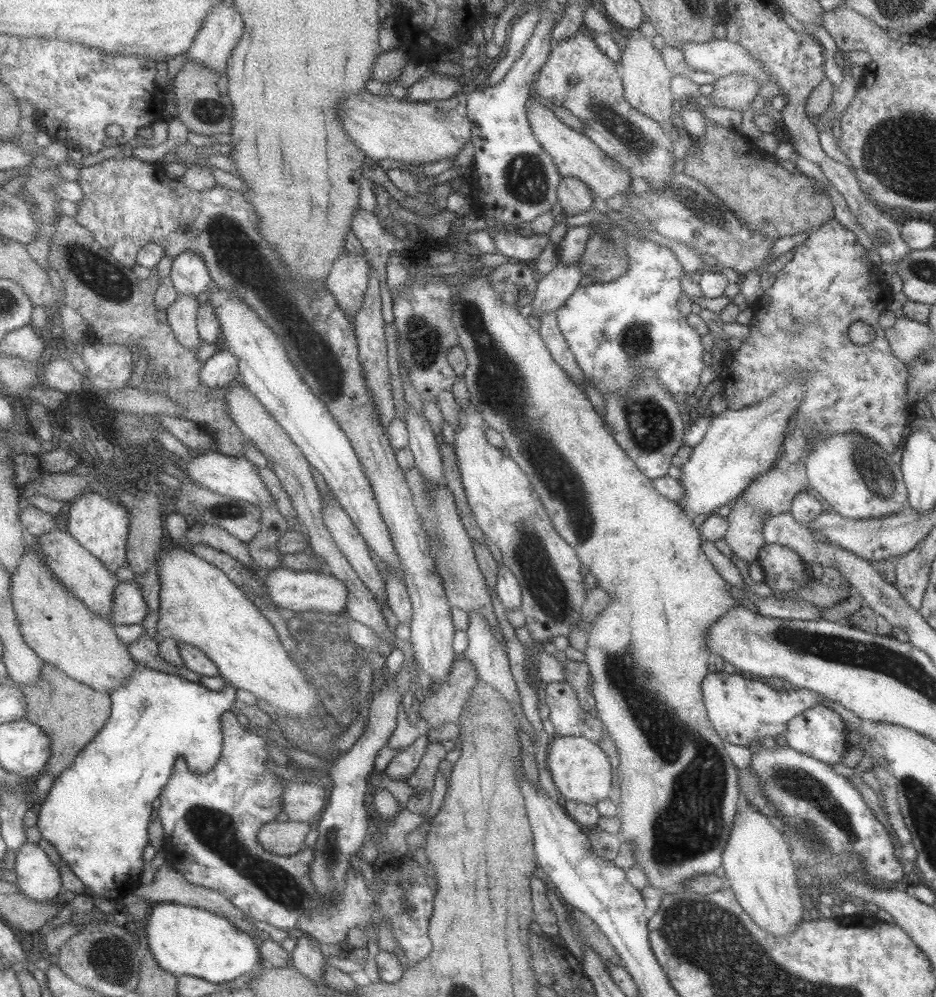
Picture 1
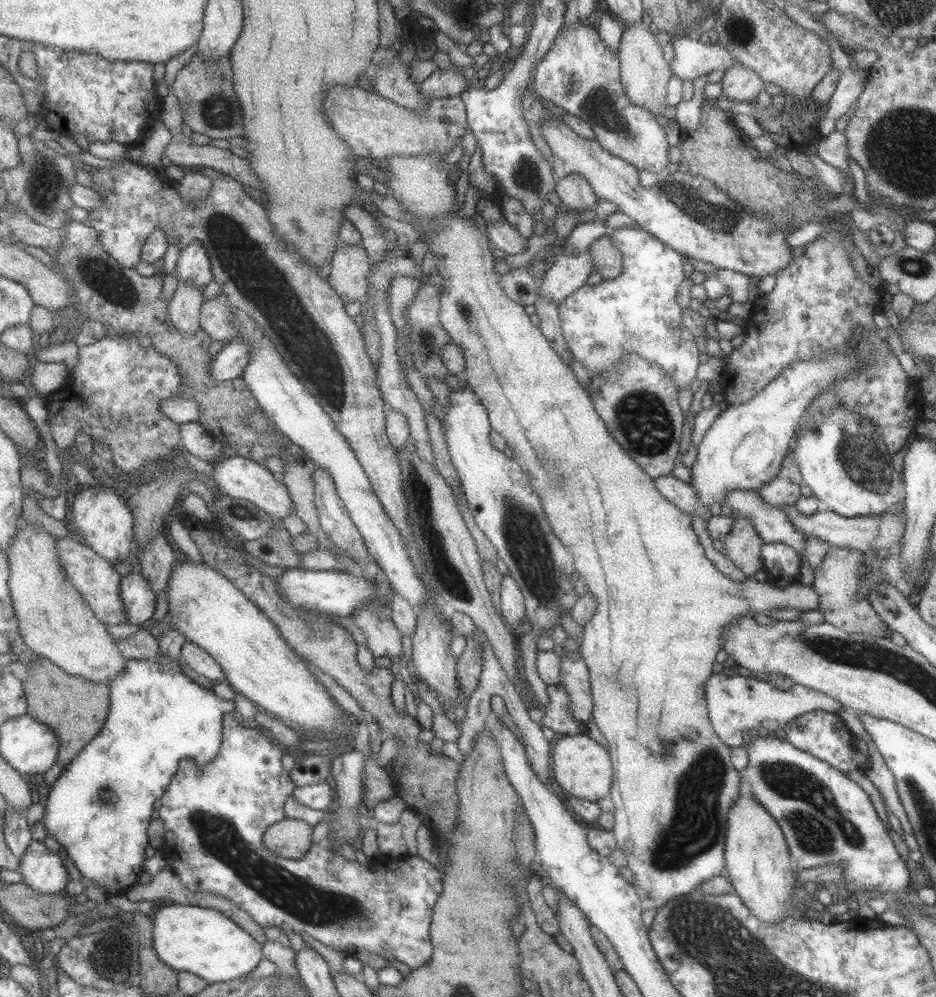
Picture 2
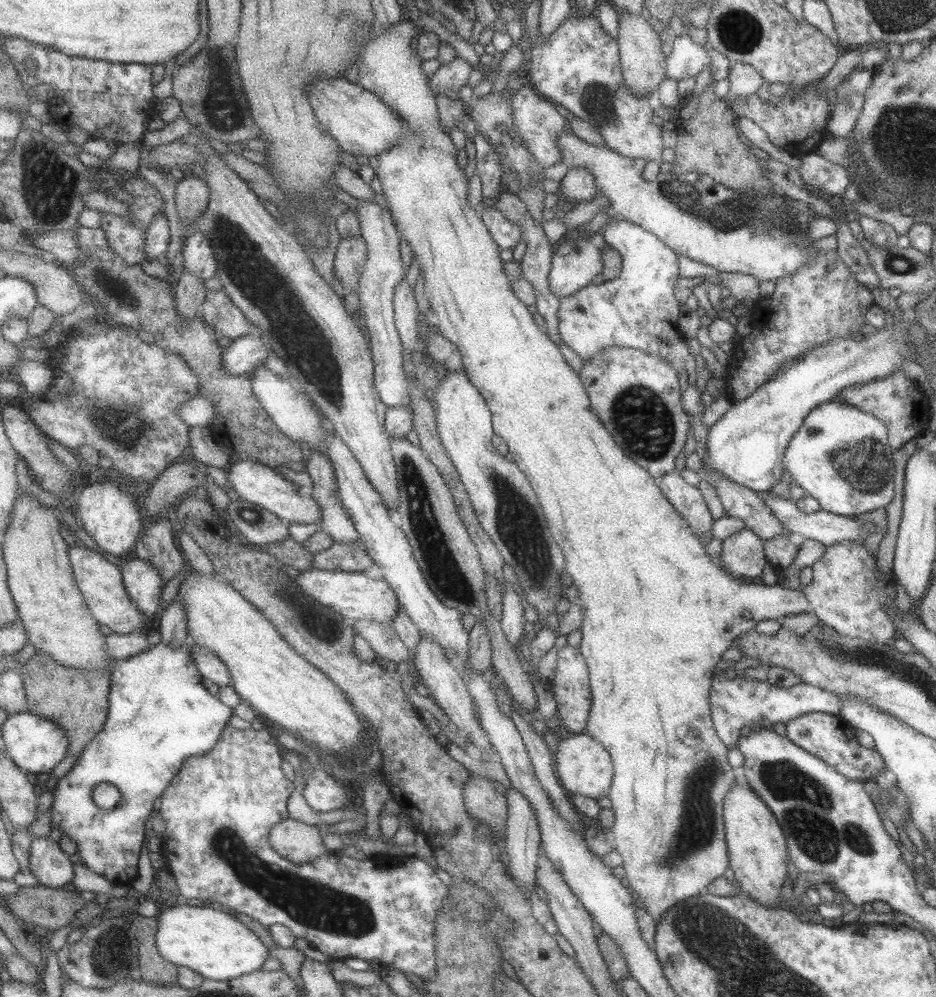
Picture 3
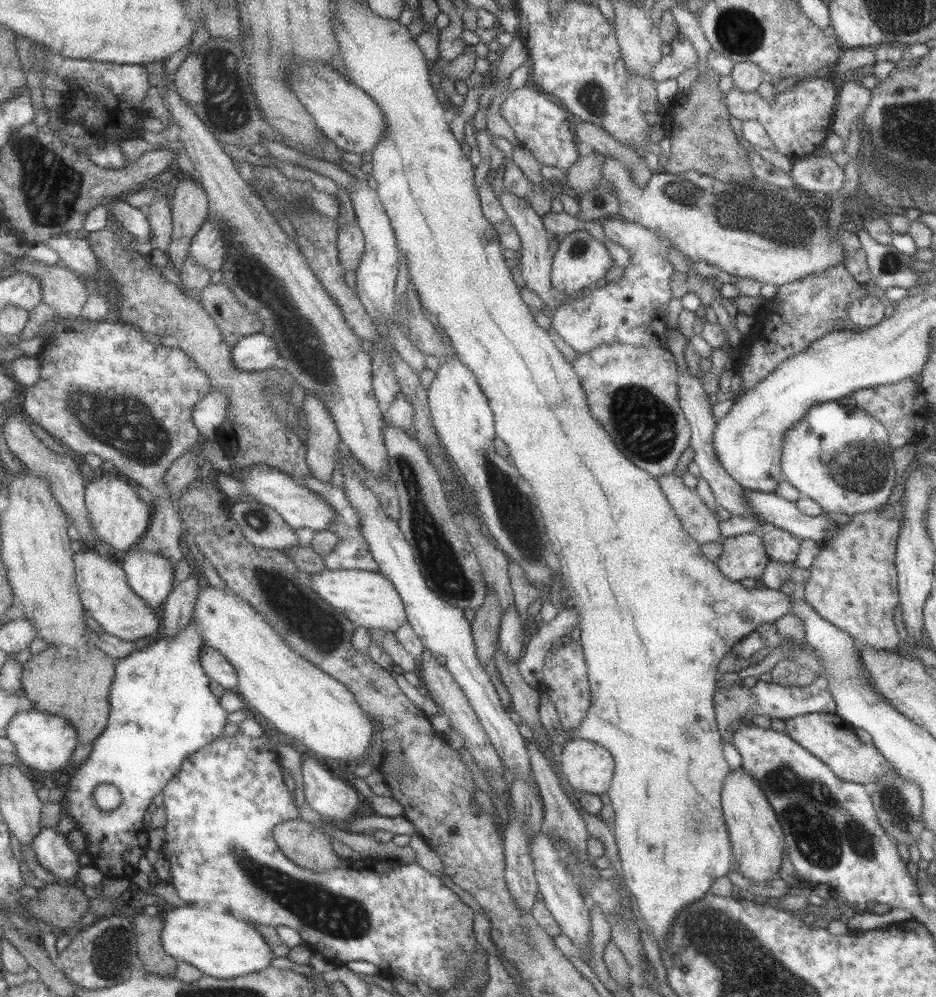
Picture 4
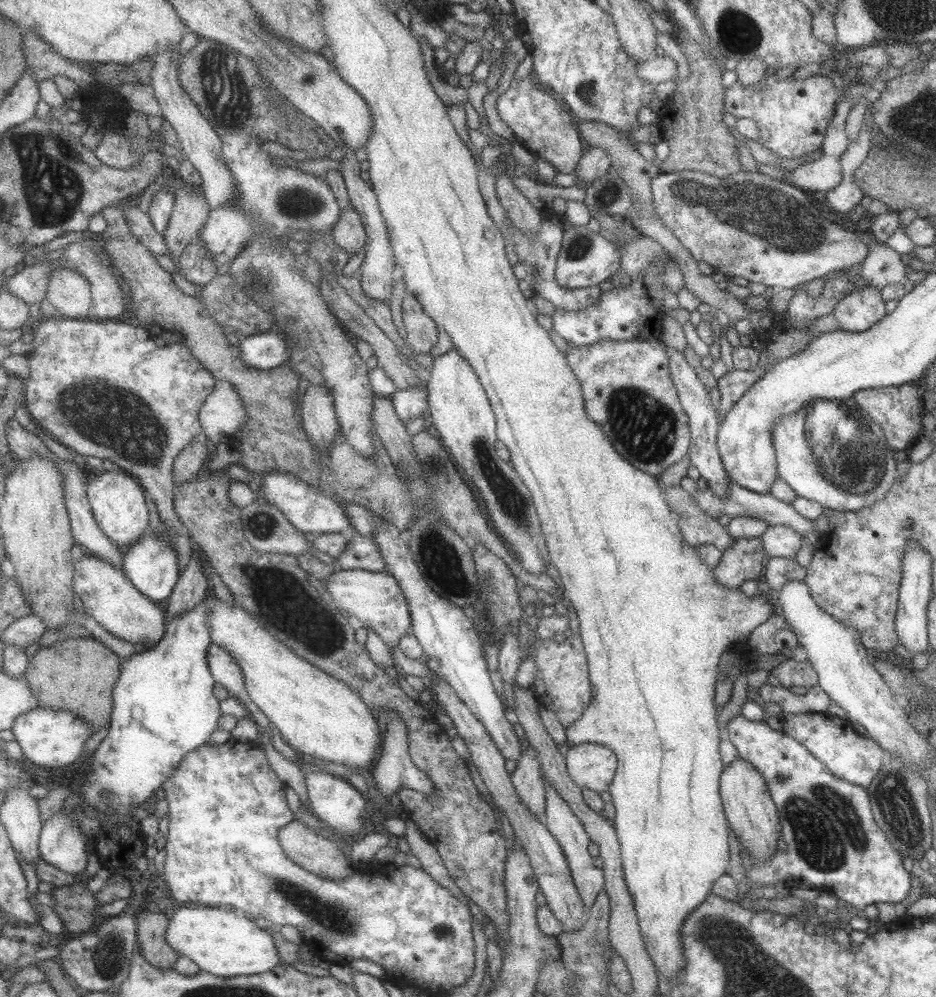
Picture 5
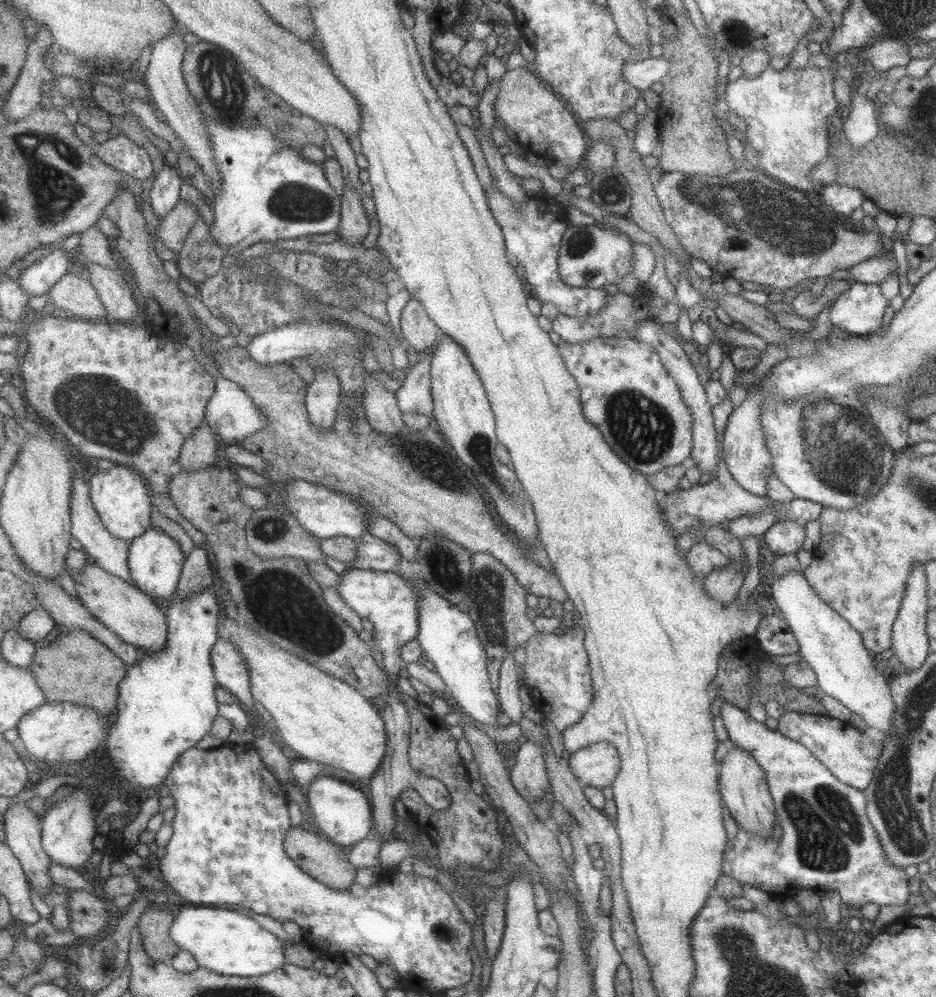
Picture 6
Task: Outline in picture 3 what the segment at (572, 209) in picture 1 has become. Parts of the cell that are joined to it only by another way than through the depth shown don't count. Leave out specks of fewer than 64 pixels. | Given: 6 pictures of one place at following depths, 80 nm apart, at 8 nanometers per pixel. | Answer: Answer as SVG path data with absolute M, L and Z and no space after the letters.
M583 167L569 169L565 177L559 181L558 195L571 207L593 199L596 187L593 175Z

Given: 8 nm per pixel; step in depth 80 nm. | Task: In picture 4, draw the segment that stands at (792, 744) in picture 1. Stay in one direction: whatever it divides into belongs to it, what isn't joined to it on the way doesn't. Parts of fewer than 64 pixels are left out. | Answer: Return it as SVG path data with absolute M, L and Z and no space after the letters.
M812 712L784 720L784 733L813 757L823 762L837 778L866 785L887 774L889 765L872 743L857 739L854 728L835 713Z

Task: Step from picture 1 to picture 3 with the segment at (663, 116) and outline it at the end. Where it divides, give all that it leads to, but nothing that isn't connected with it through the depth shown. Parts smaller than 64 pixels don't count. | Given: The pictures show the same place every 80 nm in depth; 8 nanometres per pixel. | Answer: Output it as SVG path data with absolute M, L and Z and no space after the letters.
M623 10L619 16L616 43L624 85L634 94L635 98L647 96L654 99L656 88L666 78L666 54L663 54L662 51L663 42L659 40L660 34L655 33L655 30L641 17L641 14L629 14Z

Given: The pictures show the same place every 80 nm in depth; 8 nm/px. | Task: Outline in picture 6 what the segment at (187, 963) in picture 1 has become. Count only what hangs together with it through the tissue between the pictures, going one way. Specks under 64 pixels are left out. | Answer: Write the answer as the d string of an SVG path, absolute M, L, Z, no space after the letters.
M203 906L178 909L175 920L168 928L168 935L179 949L194 957L198 967L207 968L215 974L261 976L285 963L282 942L275 935L260 927L249 915L231 910Z

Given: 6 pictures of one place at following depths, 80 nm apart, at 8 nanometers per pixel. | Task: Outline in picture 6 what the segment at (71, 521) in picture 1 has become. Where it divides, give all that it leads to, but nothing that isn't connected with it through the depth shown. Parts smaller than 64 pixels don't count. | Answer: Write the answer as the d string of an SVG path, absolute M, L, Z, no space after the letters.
M113 463L113 467L110 469L95 473L90 479L89 485L97 512L115 538L132 540L150 528L151 506L147 502L147 494L150 494L150 490L147 490L146 480L135 470Z

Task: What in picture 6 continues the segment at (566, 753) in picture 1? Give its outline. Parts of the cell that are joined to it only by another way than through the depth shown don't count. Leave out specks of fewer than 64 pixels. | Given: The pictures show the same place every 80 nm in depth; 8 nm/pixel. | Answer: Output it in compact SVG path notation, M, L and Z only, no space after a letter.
M608 742L593 743L572 753L567 761L568 768L584 786L599 789L610 786L619 772L619 754Z

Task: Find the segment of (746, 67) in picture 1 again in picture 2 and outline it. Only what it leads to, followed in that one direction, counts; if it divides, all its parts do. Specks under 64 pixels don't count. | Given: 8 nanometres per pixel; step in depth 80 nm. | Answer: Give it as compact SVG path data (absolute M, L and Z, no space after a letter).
M683 36L671 41L674 57L669 64L672 75L683 80L695 78L713 70L729 70L738 60L719 43L703 44L695 36Z

